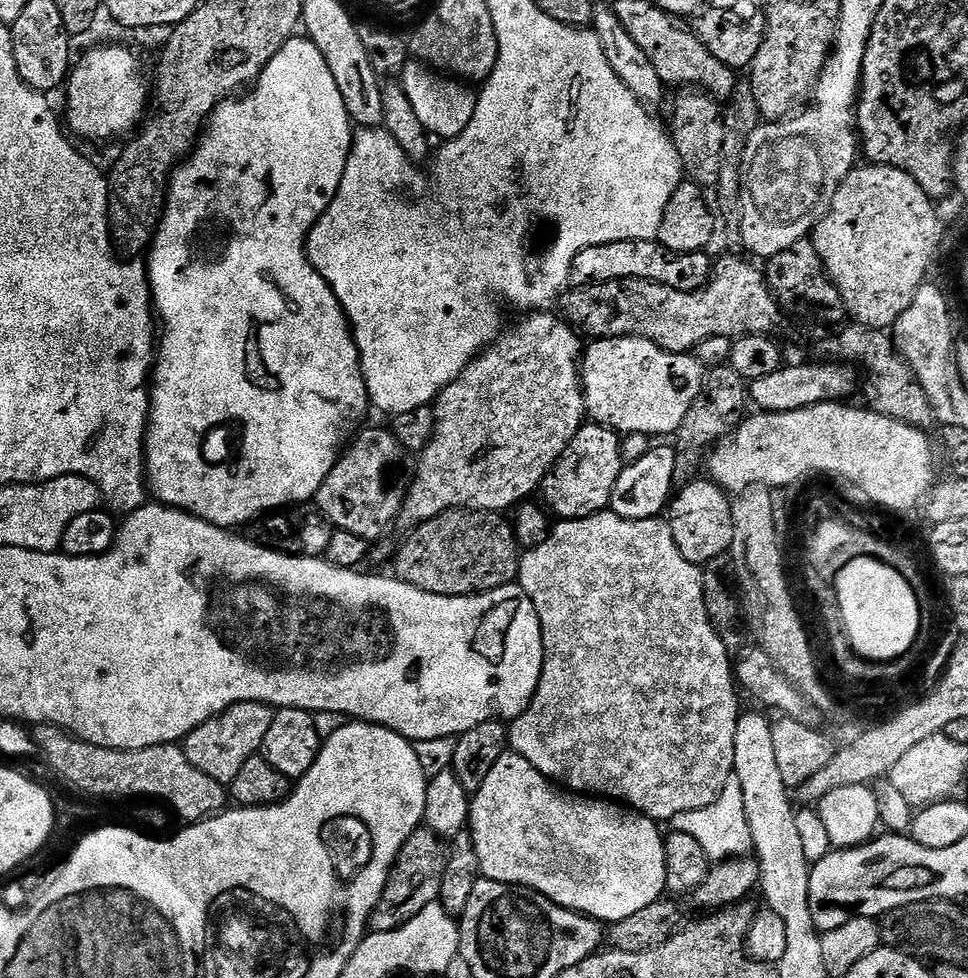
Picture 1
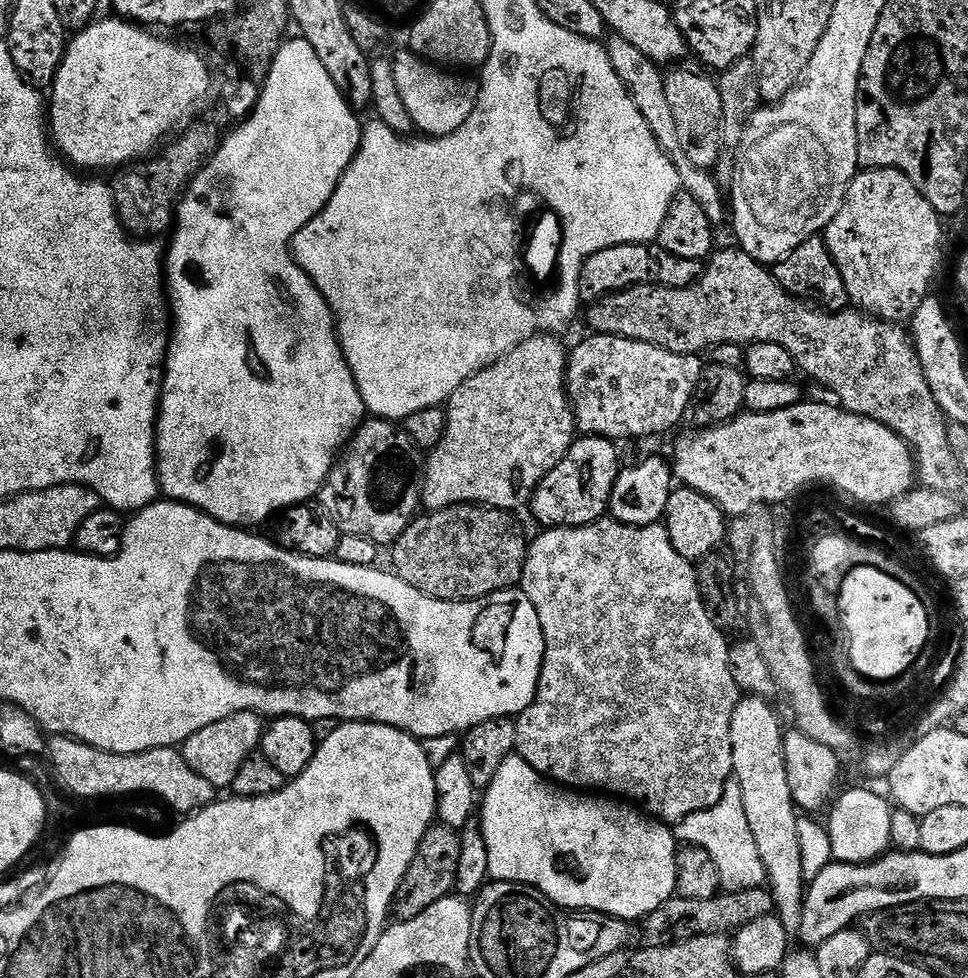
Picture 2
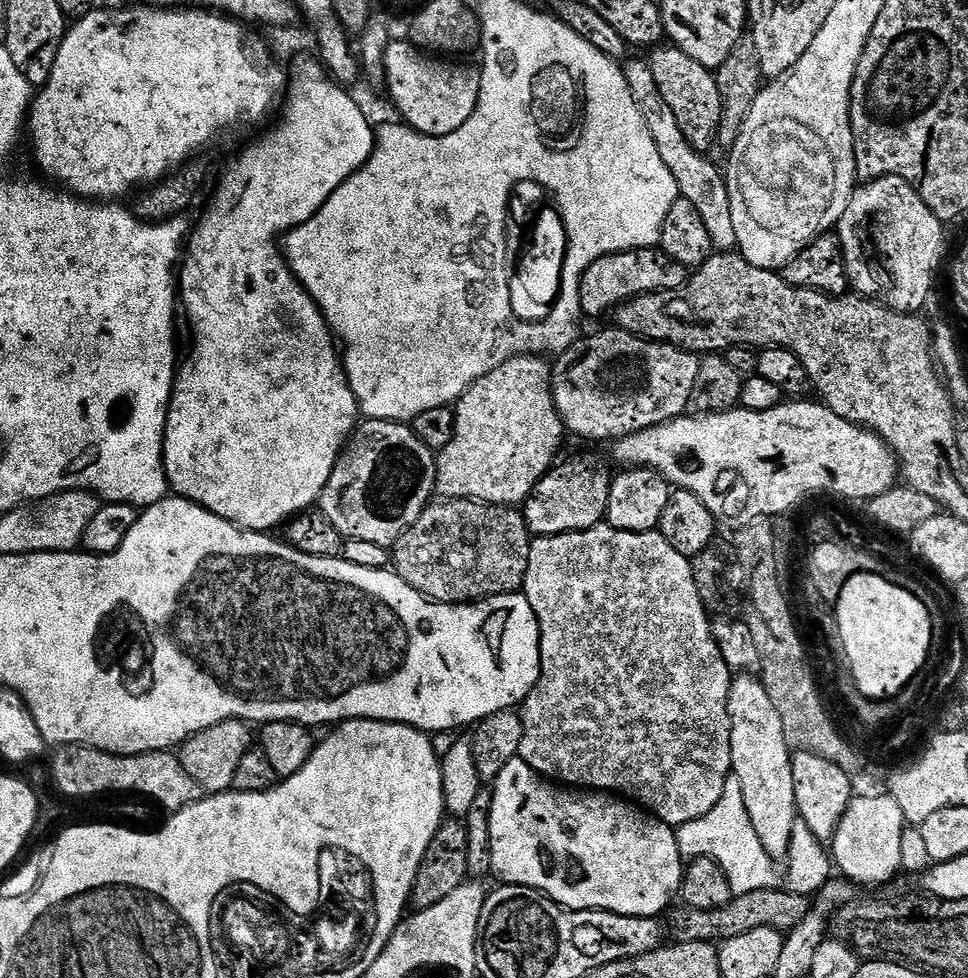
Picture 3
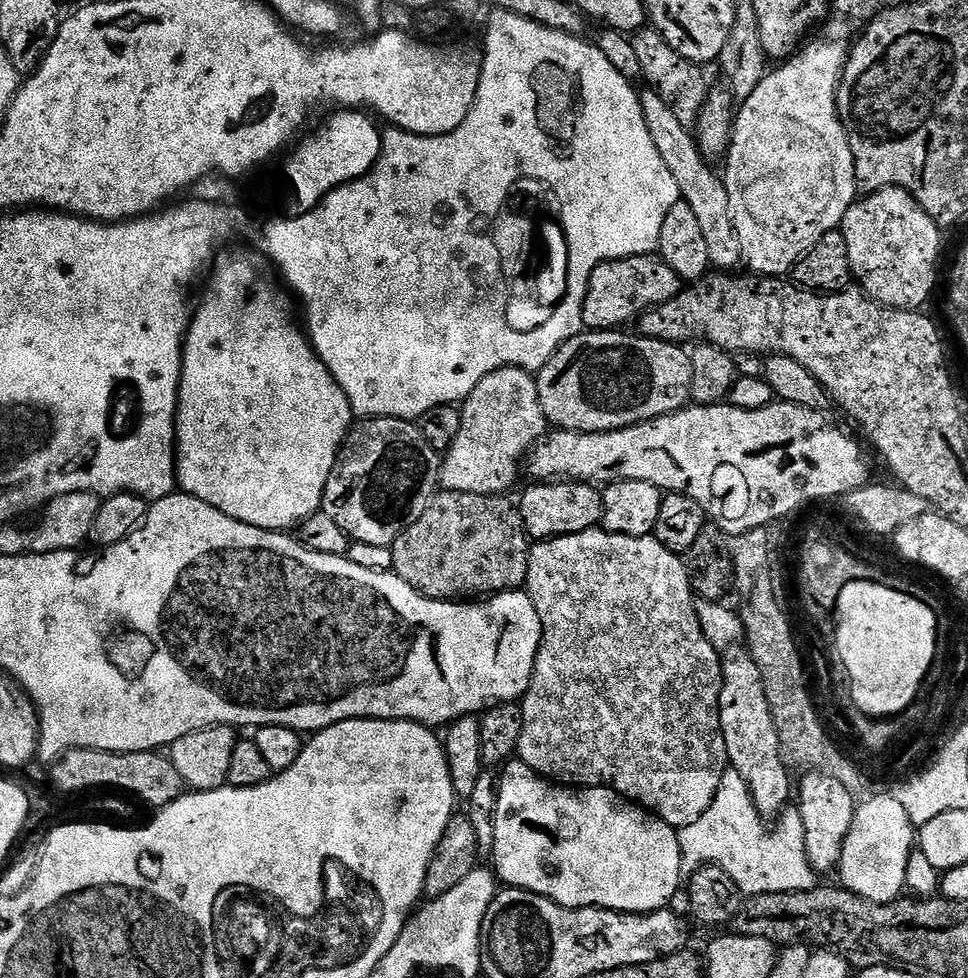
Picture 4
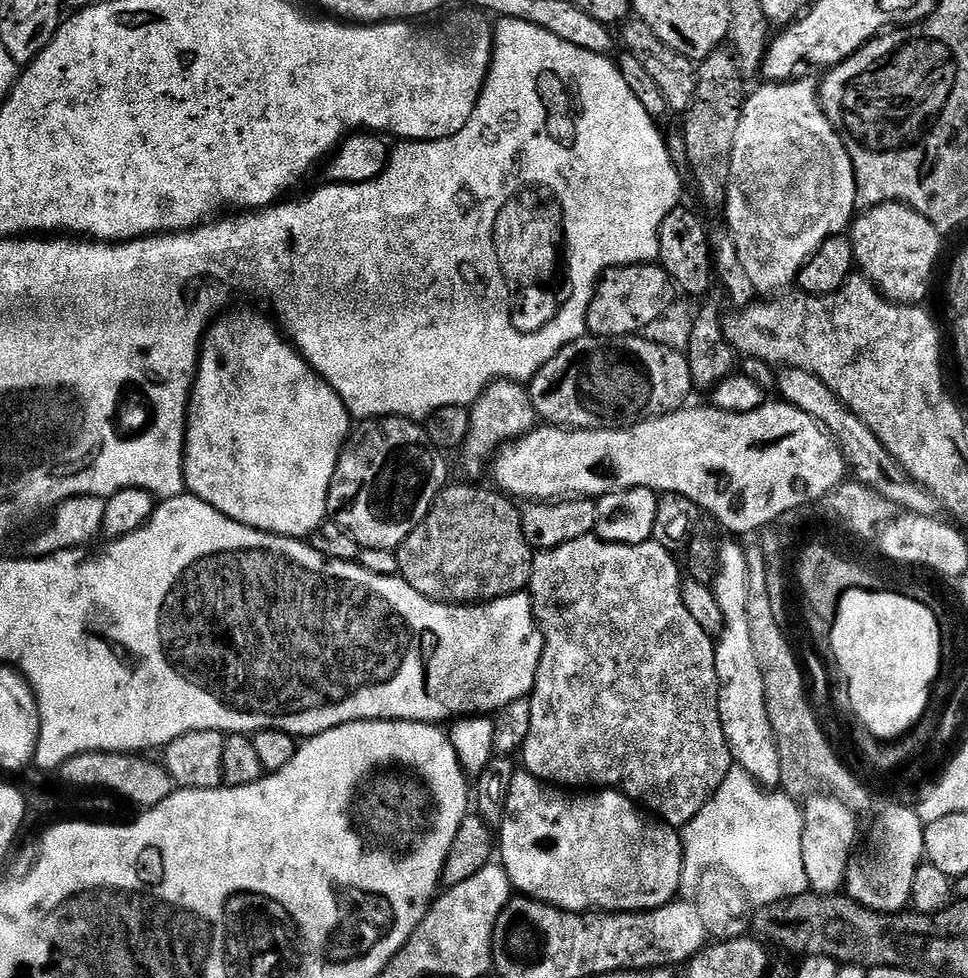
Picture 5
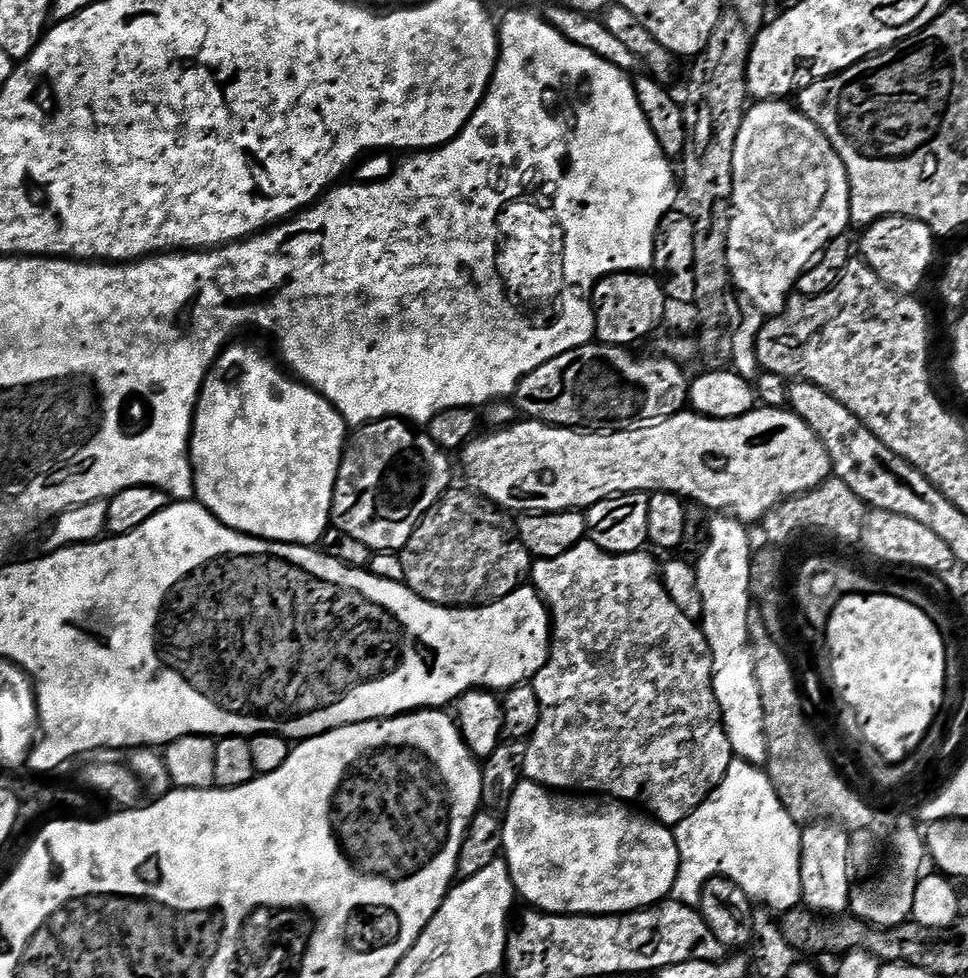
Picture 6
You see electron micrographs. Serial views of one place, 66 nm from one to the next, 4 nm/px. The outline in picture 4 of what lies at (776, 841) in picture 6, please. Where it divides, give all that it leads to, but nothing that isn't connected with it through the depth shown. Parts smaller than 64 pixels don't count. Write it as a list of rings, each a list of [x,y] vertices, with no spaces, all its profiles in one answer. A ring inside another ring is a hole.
[[[731,770],[725,772],[722,782],[718,786],[718,794],[714,794],[714,802],[710,802],[710,810],[706,810],[706,814],[702,814],[702,818],[698,818],[698,822],[690,822],[690,826],[679,829],[681,873],[685,877],[693,876],[704,865],[716,864],[726,870],[733,885],[739,891],[741,888],[745,897],[758,894],[778,894],[779,892],[805,892],[813,888],[818,876],[808,865],[806,834],[802,826],[799,807],[789,806],[780,813],[775,821],[776,832],[771,832],[764,824],[767,824],[765,817],[761,816],[754,806],[750,790],[746,786],[746,782],[742,782],[742,774]]]

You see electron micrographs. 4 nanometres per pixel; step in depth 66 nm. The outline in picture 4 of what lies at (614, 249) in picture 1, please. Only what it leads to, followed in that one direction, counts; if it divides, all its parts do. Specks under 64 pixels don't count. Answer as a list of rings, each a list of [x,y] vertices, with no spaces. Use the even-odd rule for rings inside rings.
[[[659,254],[627,256],[602,262],[588,279],[582,318],[585,329],[610,332],[623,329],[645,312],[651,312],[662,303],[670,302],[682,290],[682,281]]]

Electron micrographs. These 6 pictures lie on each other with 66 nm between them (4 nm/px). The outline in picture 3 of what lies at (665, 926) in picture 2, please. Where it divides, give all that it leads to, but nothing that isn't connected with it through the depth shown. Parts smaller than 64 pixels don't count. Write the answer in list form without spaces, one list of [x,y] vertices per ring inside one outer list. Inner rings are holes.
[[[774,887],[766,890],[750,890],[750,894],[741,896],[733,895],[732,900],[718,910],[700,910],[687,906],[673,907],[666,916],[667,935],[672,936],[671,939],[675,943],[685,944],[699,940],[723,942],[738,938],[739,935],[747,934],[750,930],[757,930],[759,927],[772,927],[778,932],[787,934],[794,926],[798,926],[798,922],[802,922],[802,918],[806,918],[810,910],[810,900],[807,895],[796,890],[780,891],[779,887]]]

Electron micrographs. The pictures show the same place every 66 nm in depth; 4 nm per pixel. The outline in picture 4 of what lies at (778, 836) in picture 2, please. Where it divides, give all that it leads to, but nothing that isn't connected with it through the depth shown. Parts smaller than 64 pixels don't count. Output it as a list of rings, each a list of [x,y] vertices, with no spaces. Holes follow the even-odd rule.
[[[729,655],[723,661],[724,678],[720,682],[720,729],[726,742],[728,763],[731,771],[742,774],[742,782],[746,782],[754,806],[758,809],[760,815],[765,818],[776,818],[785,808],[789,807],[788,795],[791,792],[793,795],[794,780],[792,784],[791,778],[788,777],[788,772],[790,773],[789,765],[785,764],[784,756],[780,752],[778,730],[774,726],[774,718],[770,710],[770,702],[766,698],[762,674],[758,670],[756,663],[752,661],[751,655],[736,655]]]

